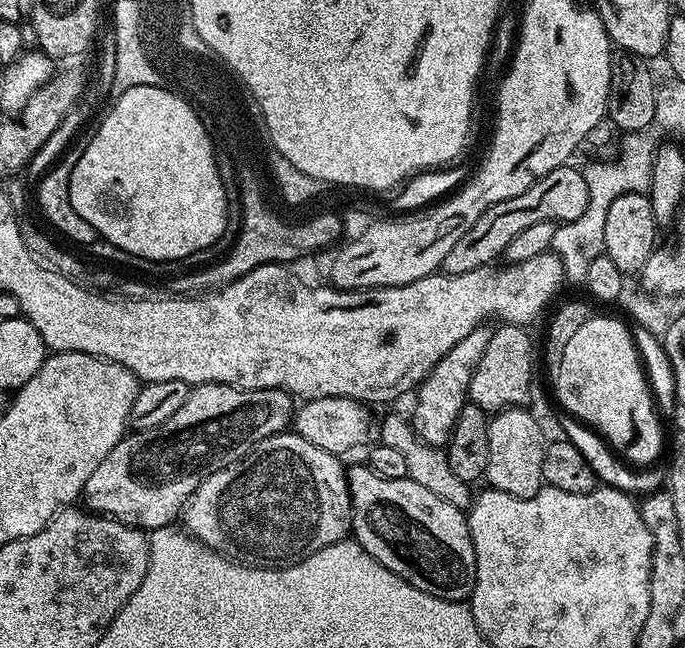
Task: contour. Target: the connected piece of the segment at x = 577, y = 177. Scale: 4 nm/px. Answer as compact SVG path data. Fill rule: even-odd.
M571 163L563 164L560 168L550 170L526 194L518 194L518 198L506 198L506 202L498 202L458 238L458 242L446 254L442 268L449 276L466 274L470 270L487 268L493 262L499 261L504 255L506 246L522 230L529 226L535 226L537 222L551 220L553 224L569 224L574 218L581 216L586 211L586 202L590 202L590 186L586 186L586 178L583 171L578 167L572 168ZM497 259L497 260L496 260Z

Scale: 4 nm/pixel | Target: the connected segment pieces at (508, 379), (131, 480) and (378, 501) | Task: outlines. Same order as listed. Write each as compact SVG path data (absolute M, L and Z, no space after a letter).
M501 323L493 331L490 342L482 354L482 362L478 362L478 366L470 378L468 399L471 403L489 414L495 414L505 408L518 408L529 403L528 395L532 392L532 340L528 337L528 331L527 327L506 323Z
M198 384L189 391L186 402L182 402L179 410L174 410L171 418L166 418L160 428L152 428L149 432L133 431L102 458L102 462L90 474L82 493L82 500L87 511L102 516L111 516L113 520L121 520L131 524L133 528L151 530L167 528L177 523L183 513L188 499L198 490L198 486L210 474L222 470L226 466L236 464L248 455L258 442L270 438L274 434L285 431L294 420L294 397L281 388L232 388L228 384Z
M360 462L347 469L348 493L352 499L351 535L357 544L370 554L386 570L398 574L406 582L418 586L418 590L426 590L426 594L434 594L447 600L467 601L474 590L476 563L474 562L474 542L470 538L467 515L458 506L450 506L450 502L442 502L438 494L426 490L426 486L418 486L418 482L407 478L387 480L377 476L367 463Z

